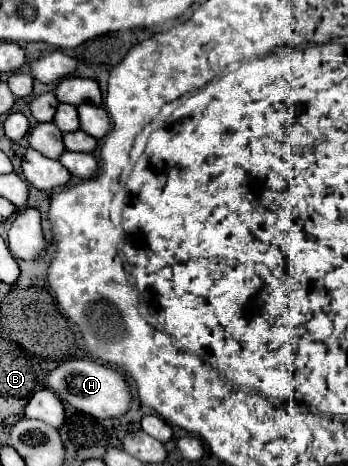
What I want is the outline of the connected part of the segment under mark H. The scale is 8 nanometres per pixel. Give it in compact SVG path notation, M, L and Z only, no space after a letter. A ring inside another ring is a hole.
M88 359L64 361L54 371L48 373L48 385L64 403L70 403L82 413L88 413L98 419L122 417L130 409L130 403L132 403L132 391L124 375L112 365L104 365L104 363L96 363Z

